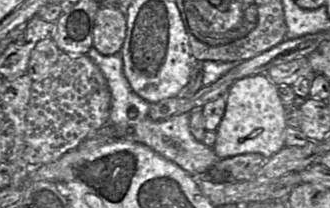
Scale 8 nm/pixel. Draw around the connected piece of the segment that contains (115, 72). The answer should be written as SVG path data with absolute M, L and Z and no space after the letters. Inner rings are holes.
M94 47L88 57L100 68L111 94L109 122L118 128L125 128L127 137L144 144L167 160L177 164L193 177L202 177L221 160L210 148L197 141L190 132L190 113L171 117L164 121L152 121L149 116L150 103L138 96L131 88L123 71L121 51L109 56L100 54Z

